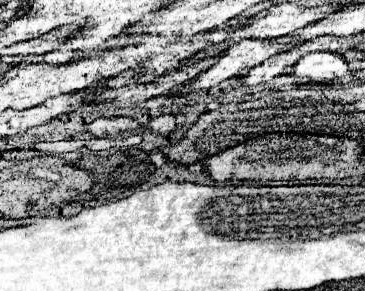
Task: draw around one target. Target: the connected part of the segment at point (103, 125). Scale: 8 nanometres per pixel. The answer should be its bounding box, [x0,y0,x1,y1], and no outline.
[88,118,140,136]

